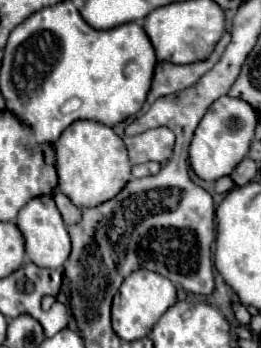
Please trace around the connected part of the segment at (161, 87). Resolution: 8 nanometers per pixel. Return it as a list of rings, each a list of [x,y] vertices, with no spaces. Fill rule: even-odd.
[[[224,33],[224,37],[218,41],[214,53],[204,59],[204,61],[196,61],[196,63],[188,63],[188,65],[174,65],[170,61],[162,61],[156,65],[156,73],[154,73],[154,81],[152,81],[152,89],[148,93],[148,101],[146,101],[146,107],[156,101],[158,97],[162,95],[168,95],[168,93],[176,93],[176,91],[182,91],[190,85],[196,85],[196,81],[208,71],[212,69],[218,59],[222,57],[226,45],[230,43],[230,33]]]

